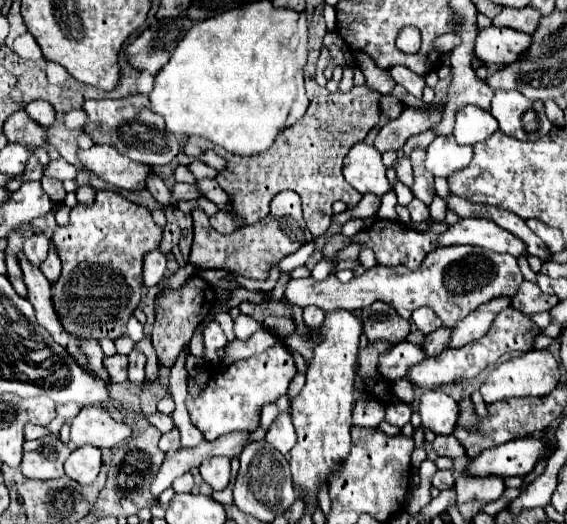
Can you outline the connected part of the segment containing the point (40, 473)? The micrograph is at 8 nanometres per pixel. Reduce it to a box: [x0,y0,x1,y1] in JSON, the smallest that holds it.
[20,435,70,479]

